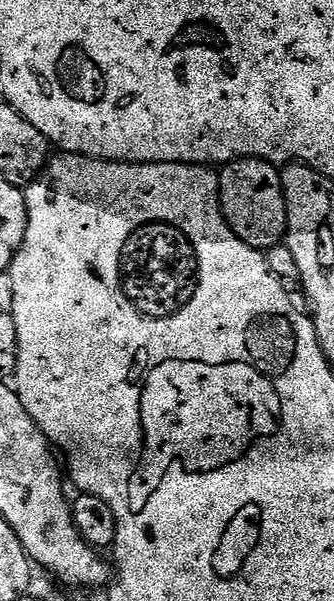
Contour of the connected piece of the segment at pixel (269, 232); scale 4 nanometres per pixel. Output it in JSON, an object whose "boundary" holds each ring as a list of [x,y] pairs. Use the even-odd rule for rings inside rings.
{"boundary":[[[239,158],[236,162],[228,162],[218,171],[219,175],[219,208],[223,211],[224,220],[231,225],[231,230],[245,244],[252,246],[254,250],[262,250],[264,252],[271,249],[273,246],[278,246],[284,241],[287,233],[287,201],[283,195],[283,179],[280,171],[276,169],[272,163],[262,162],[260,158]]]}

